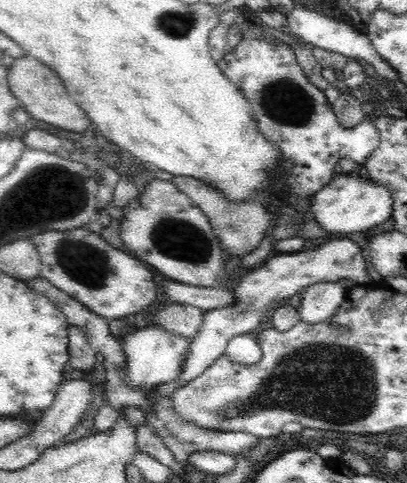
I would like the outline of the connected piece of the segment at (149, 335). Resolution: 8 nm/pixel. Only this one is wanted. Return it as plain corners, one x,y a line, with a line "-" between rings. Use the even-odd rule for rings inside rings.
148,326
144,329
134,329
121,335
122,347
126,358
126,374
132,388
152,388
160,383
170,383
178,379
184,359
188,355
190,338
176,334
170,334
166,328
160,326

